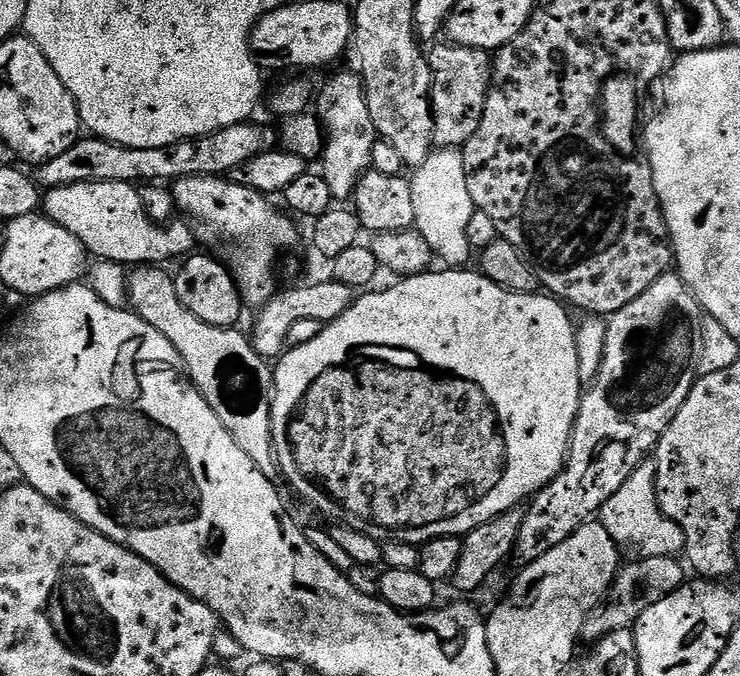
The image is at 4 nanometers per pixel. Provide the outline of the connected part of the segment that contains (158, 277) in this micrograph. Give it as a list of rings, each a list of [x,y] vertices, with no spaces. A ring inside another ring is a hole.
[[[140,266],[128,277],[128,303],[131,311],[143,318],[147,324],[154,326],[162,338],[170,342],[178,350],[178,354],[184,360],[184,370],[187,379],[193,388],[203,396],[204,401],[218,414],[222,426],[234,438],[242,450],[254,462],[254,466],[264,475],[267,480],[273,482],[281,479],[280,466],[276,462],[276,451],[272,445],[272,382],[274,379],[273,369],[269,361],[257,354],[250,343],[249,337],[240,333],[236,328],[219,328],[210,326],[194,314],[190,314],[180,304],[176,297],[176,282],[171,275],[164,273],[165,269],[160,266]]]

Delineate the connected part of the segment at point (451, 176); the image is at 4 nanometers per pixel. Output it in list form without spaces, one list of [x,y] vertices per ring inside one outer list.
[[[436,150],[422,162],[420,168],[411,173],[410,183],[414,194],[414,225],[415,231],[430,246],[433,257],[437,261],[445,260],[448,266],[464,266],[468,259],[473,259],[474,250],[466,238],[466,226],[470,226],[470,218],[476,211],[474,202],[470,198],[470,186],[466,186],[466,166],[464,165],[464,153],[460,150]]]

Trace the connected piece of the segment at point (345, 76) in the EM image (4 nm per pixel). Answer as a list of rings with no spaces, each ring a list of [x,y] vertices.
[[[340,72],[330,77],[314,100],[315,107],[320,107],[318,115],[326,133],[322,175],[336,202],[348,202],[355,197],[358,182],[371,169],[372,151],[378,139],[374,118],[370,118],[370,106],[366,106],[363,79],[352,72]]]

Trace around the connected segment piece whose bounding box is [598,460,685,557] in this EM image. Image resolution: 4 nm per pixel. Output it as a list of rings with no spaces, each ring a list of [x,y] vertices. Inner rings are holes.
[[[653,461],[641,463],[617,494],[603,504],[598,513],[598,522],[619,547],[636,548],[643,557],[676,556],[683,553],[685,535],[682,534],[682,528],[672,519],[666,518],[657,504],[656,466]]]

